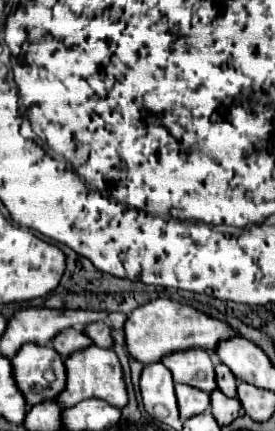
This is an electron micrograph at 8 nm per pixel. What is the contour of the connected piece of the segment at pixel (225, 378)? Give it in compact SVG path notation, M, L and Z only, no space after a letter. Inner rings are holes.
M216 363L216 383L224 395L236 397L236 377L230 373L230 369L226 369L226 365Z

